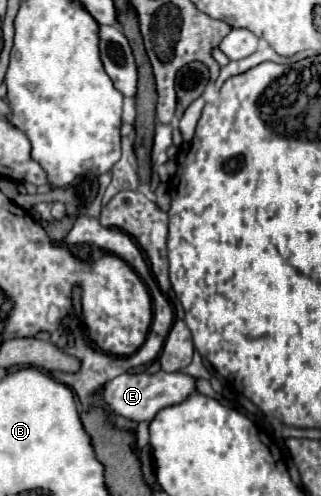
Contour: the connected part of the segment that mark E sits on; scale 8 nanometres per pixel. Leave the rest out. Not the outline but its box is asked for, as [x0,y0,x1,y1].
[102,372,196,422]

